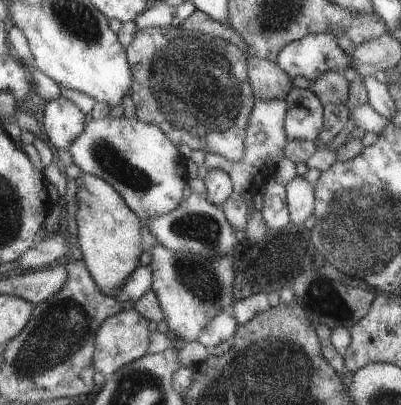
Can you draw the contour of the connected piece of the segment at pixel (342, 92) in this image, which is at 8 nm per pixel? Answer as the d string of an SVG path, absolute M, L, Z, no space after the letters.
M329 71L311 82L310 88L321 99L326 107L328 104L345 104L348 102L351 83L339 72Z

